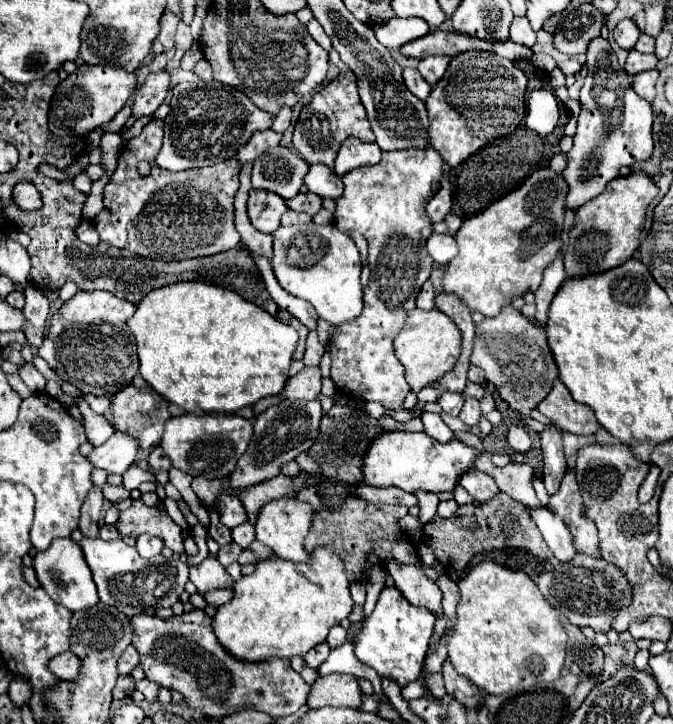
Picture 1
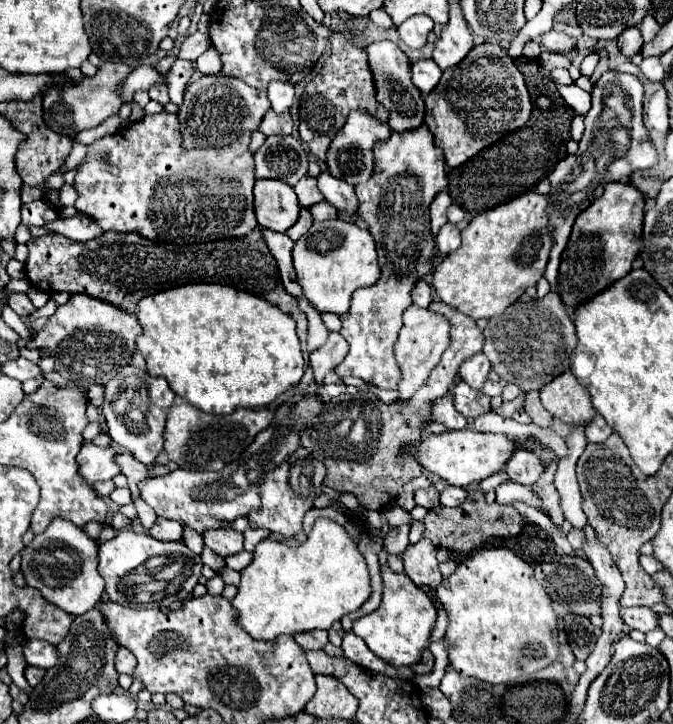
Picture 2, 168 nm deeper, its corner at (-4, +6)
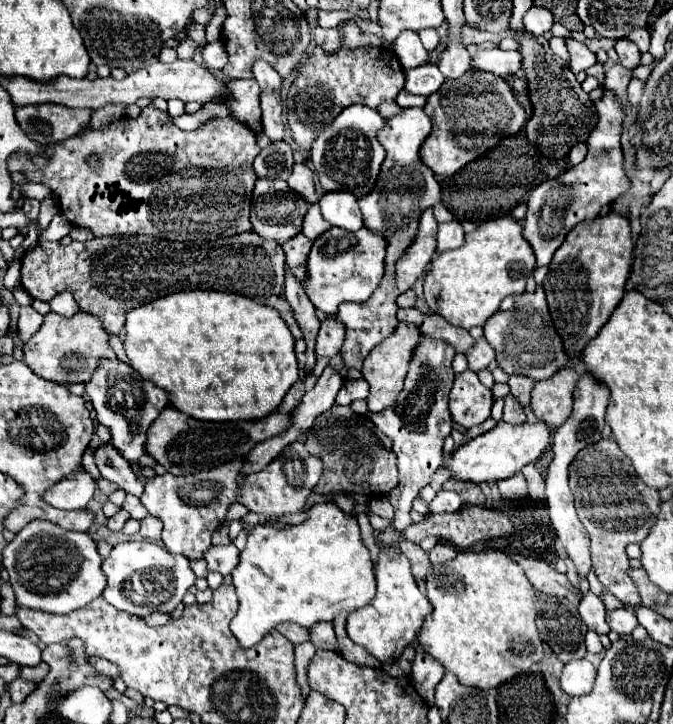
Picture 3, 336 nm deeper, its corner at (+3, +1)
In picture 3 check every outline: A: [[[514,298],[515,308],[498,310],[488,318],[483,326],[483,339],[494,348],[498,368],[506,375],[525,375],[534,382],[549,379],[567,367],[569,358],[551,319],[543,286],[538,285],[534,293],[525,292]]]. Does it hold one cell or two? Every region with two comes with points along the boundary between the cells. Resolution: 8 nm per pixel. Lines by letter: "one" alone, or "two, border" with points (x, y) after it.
A: one

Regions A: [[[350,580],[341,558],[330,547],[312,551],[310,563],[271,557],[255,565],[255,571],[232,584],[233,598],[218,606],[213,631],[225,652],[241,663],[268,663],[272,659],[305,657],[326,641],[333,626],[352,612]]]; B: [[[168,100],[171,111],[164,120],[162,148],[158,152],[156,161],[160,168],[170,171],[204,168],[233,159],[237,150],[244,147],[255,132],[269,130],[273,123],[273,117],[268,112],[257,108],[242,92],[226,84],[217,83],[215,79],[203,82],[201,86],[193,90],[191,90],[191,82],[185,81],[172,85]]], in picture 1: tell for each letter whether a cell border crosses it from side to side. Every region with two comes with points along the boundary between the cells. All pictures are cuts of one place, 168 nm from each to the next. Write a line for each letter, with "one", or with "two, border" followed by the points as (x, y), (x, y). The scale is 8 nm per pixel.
A: one
B: one

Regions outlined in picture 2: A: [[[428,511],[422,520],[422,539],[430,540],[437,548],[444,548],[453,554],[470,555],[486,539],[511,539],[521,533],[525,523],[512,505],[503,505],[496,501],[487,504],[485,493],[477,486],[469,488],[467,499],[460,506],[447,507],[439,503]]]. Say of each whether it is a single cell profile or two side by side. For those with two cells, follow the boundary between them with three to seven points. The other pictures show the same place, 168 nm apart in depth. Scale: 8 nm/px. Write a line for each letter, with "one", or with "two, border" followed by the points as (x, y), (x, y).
A: one

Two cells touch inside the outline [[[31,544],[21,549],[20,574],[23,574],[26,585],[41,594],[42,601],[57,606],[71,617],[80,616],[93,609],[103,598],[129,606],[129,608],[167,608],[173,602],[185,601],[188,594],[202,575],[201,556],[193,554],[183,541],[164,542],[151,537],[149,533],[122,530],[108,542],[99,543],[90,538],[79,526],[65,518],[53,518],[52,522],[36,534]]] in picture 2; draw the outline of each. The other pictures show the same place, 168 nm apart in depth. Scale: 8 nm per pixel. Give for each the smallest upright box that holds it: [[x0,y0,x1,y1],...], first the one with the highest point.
[[20,517,106,617],[98,530,203,608]]

